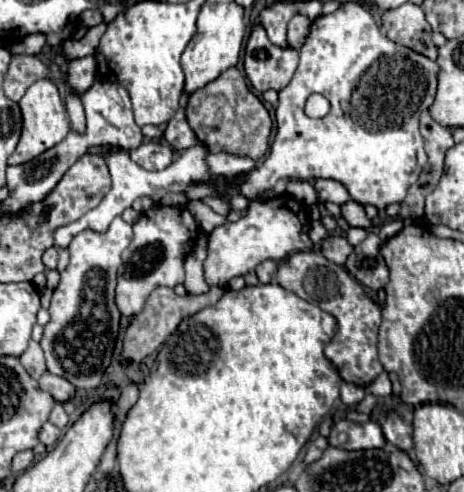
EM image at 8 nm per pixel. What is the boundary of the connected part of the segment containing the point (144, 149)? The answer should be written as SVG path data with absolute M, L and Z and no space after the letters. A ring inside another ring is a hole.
M146 141L128 153L130 159L134 159L134 163L138 163L148 171L166 169L174 157L174 149L166 141Z

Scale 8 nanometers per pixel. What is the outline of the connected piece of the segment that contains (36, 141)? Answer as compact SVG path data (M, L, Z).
M40 79L36 81L26 95L20 99L20 109L22 109L22 135L20 135L20 143L14 151L14 155L10 155L8 165L20 165L20 163L28 163L34 157L42 155L46 149L58 145L70 131L70 119L66 113L66 105L60 97L60 91L56 87L54 81L50 79Z

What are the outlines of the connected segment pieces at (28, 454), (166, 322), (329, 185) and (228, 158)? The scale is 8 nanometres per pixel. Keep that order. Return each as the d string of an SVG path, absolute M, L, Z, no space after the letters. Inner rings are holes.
M22 451L22 453L18 453L18 455L14 457L14 461L12 461L12 471L14 471L14 473L26 471L26 469L32 465L32 461L34 461L34 453L32 453L32 451Z
M210 285L210 291L204 295L186 295L186 297L178 297L174 293L174 289L168 287L158 287L150 293L144 309L132 317L132 321L126 327L124 333L124 347L122 347L122 359L124 363L138 363L142 361L146 355L152 355L154 351L158 351L158 347L164 343L164 339L168 339L170 333L174 333L174 329L178 327L180 319L190 317L194 313L198 313L200 309L214 305L224 293L222 285Z
M316 179L316 191L320 193L320 197L324 201L330 201L330 203L344 205L344 203L350 201L346 187L340 181L334 181L334 179Z
M216 153L208 157L208 165L212 173L218 175L240 175L246 171L252 171L256 167L256 161L250 157L242 157L242 155L230 155L230 153Z

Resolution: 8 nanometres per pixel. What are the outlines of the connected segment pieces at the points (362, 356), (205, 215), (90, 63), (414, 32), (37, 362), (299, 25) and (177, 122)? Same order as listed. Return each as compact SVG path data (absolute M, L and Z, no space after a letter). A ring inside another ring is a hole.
M302 251L280 261L276 281L284 289L336 317L336 333L324 347L324 355L334 363L344 381L368 387L384 371L378 359L378 327L382 323L380 307L364 295L364 289L350 277L344 265L332 263L316 251Z
M190 201L190 205L186 205L186 207L190 209L190 213L194 215L196 223L202 227L204 233L210 233L214 227L218 227L218 225L222 225L222 223L226 221L224 215L214 213L214 211L212 211L206 203L202 203L202 201Z
M92 55L70 61L70 67L68 67L68 85L76 93L86 91L92 85L92 81L94 81L94 69L96 69L96 61L94 61Z
M404 3L386 11L382 15L382 29L394 43L406 45L430 59L438 57L438 49L432 43L432 27L418 5Z
M30 341L30 347L22 353L20 363L22 363L22 367L26 367L26 371L32 379L40 379L46 373L46 361L44 361L44 351L42 351L40 343Z
M294 15L288 23L288 45L294 47L294 49L300 49L306 35L308 35L308 29L310 29L310 19L306 15Z
M178 109L176 115L168 121L168 127L164 131L164 137L178 151L200 143L187 122L184 109Z

